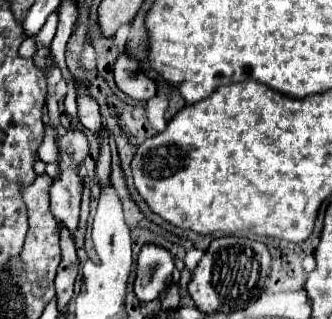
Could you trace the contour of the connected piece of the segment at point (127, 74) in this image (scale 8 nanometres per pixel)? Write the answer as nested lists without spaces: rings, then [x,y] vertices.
[[[128,51],[120,53],[114,61],[114,81],[130,99],[148,101],[156,95],[156,81],[140,71],[140,63]]]

